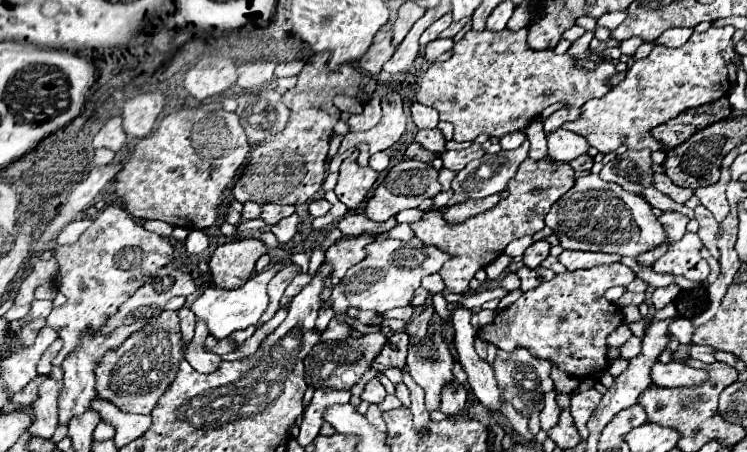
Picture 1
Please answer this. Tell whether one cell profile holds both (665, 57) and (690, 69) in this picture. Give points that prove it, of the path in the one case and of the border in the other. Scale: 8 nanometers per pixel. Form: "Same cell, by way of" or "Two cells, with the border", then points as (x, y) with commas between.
Same cell, by way of (678, 64)

